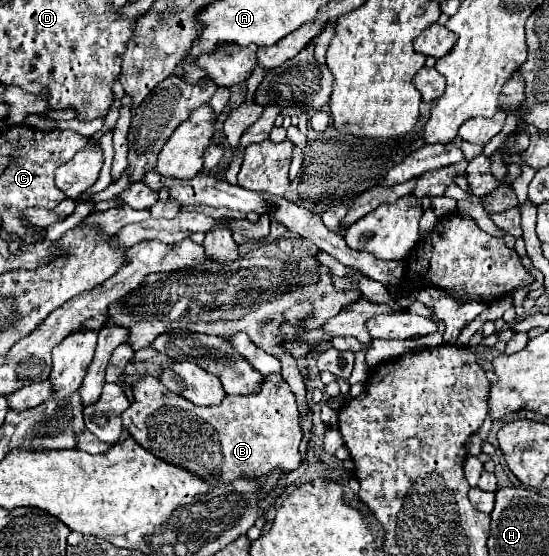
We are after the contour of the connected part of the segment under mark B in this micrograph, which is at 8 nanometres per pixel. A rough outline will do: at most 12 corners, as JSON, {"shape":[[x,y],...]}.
{"shape":[[150,374],[122,412],[162,460],[232,482],[296,470],[293,392],[194,406]]}

